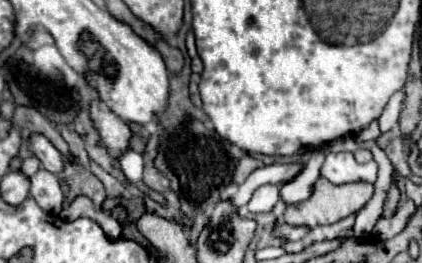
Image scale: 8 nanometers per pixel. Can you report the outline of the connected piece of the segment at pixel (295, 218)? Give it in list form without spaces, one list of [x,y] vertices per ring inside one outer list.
[[[319,177],[313,189],[313,195],[297,205],[289,205],[285,209],[285,221],[289,225],[307,225],[307,227],[317,227],[317,225],[331,225],[337,223],[339,219],[361,211],[365,207],[365,203],[371,199],[373,195],[373,185],[367,181],[353,181],[353,183],[345,183],[345,185],[333,185],[331,181],[327,181],[325,177]]]

